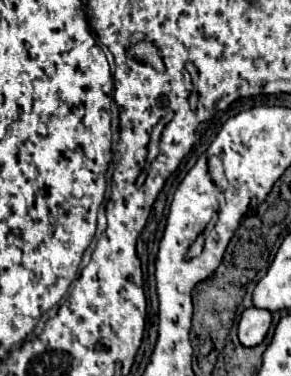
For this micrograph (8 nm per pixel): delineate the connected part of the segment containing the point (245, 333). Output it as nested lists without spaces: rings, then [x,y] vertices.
[[[249,307],[243,311],[239,321],[239,341],[245,347],[255,347],[265,339],[269,327],[271,327],[271,313],[267,309]]]

